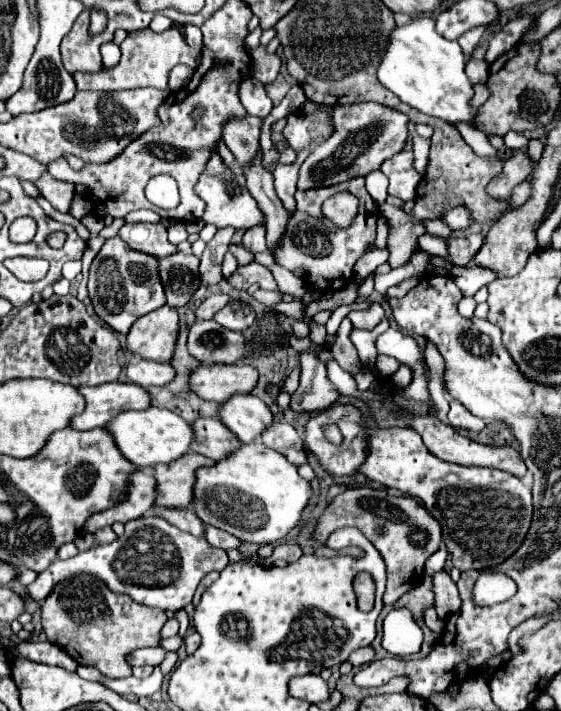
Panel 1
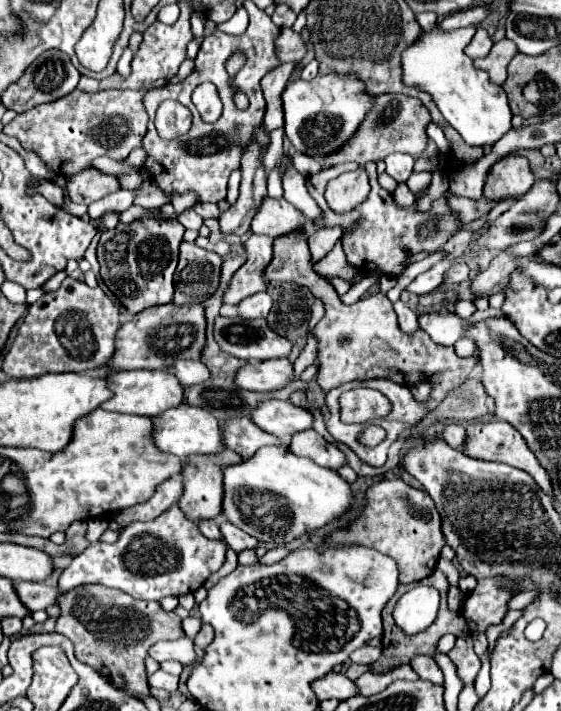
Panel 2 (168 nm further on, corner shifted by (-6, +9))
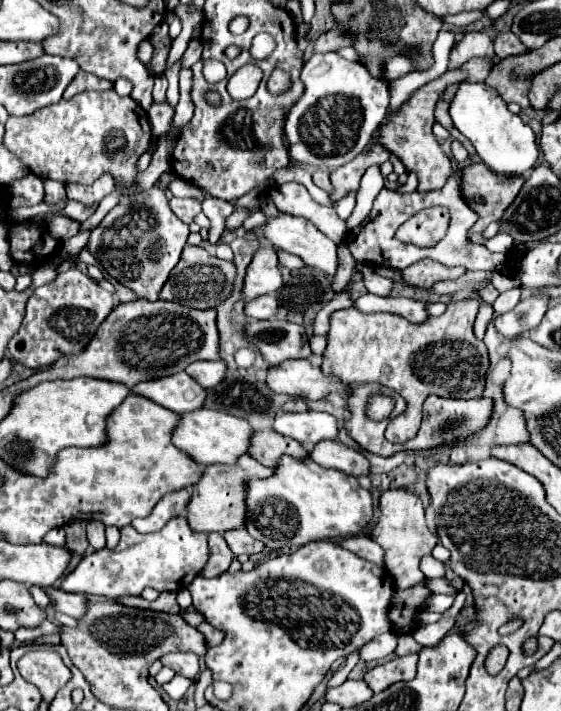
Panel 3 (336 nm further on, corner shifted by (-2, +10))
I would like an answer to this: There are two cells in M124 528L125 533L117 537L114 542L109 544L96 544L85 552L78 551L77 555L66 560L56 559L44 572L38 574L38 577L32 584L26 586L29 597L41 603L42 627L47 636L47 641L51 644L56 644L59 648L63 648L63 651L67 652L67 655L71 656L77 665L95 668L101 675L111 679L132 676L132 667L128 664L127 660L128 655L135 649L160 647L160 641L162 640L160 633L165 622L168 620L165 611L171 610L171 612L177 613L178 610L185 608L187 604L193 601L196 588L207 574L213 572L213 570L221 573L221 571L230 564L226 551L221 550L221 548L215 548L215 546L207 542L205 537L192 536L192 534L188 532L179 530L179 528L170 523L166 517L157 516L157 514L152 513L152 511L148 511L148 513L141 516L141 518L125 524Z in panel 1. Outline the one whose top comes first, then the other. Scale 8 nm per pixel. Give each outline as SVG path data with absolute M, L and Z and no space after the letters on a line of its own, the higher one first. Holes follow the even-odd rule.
M148 511L141 518L125 524L124 528L125 533L117 537L114 542L96 544L85 552L78 551L77 555L66 560L56 559L44 572L38 574L32 584L26 586L29 597L42 604L51 595L51 592L58 587L58 584L66 583L67 580L74 579L74 576L88 575L95 576L95 579L101 580L113 592L129 596L138 604L177 613L178 610L185 608L187 604L193 601L196 588L207 574L213 572L213 570L221 573L230 564L226 551L215 548L207 542L205 537L192 536L188 532L179 530L166 517L157 516L152 511Z
M88 575L58 584L40 606L47 641L63 648L77 665L95 668L111 679L132 676L128 655L135 649L160 647L160 633L168 620L164 610L138 604Z

